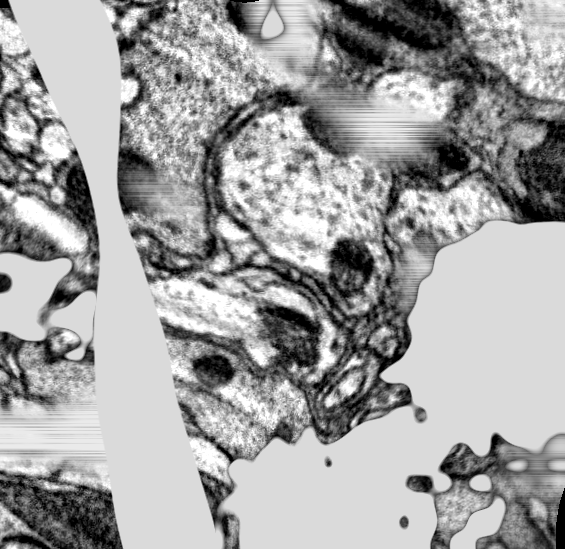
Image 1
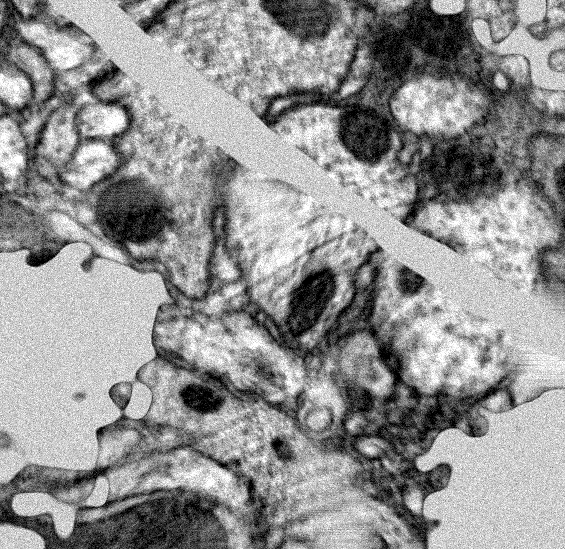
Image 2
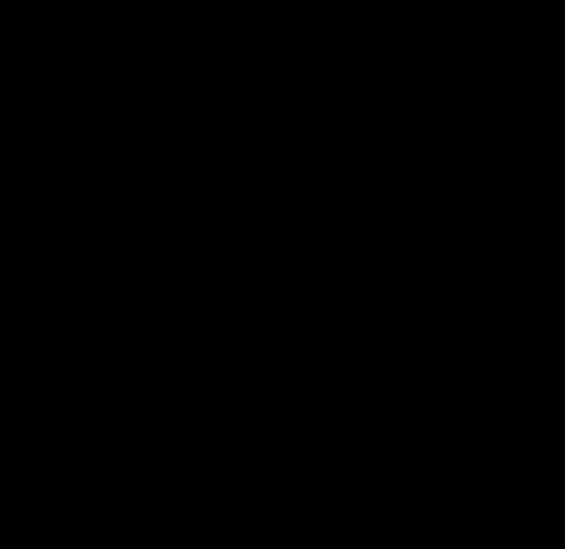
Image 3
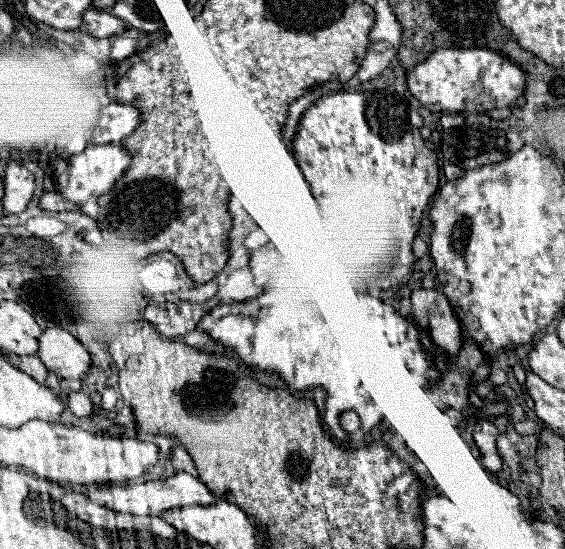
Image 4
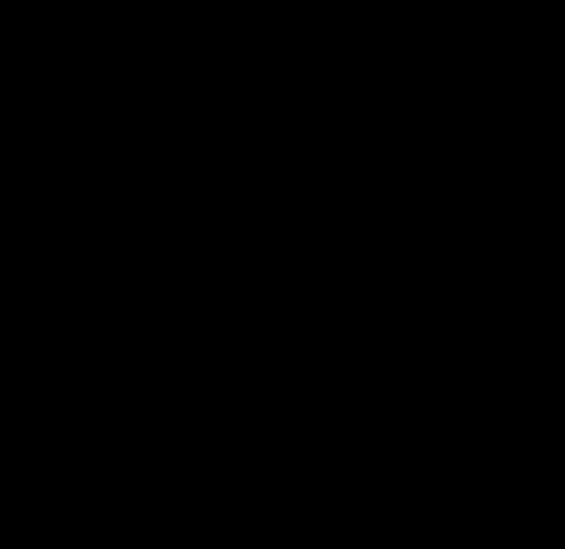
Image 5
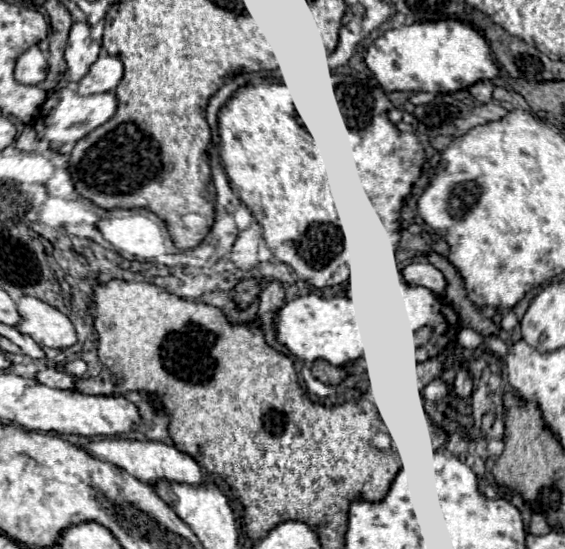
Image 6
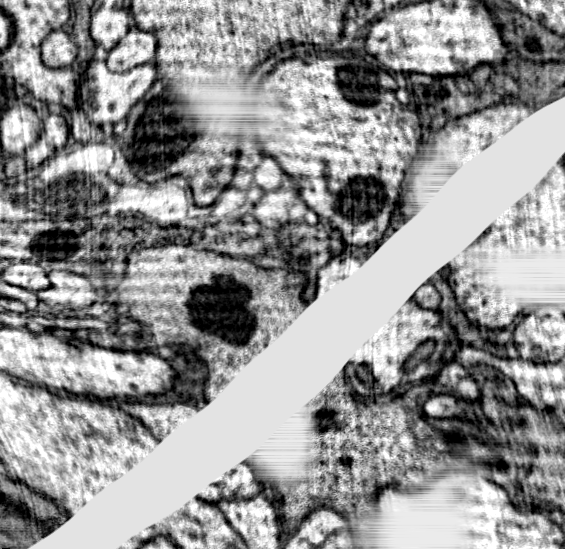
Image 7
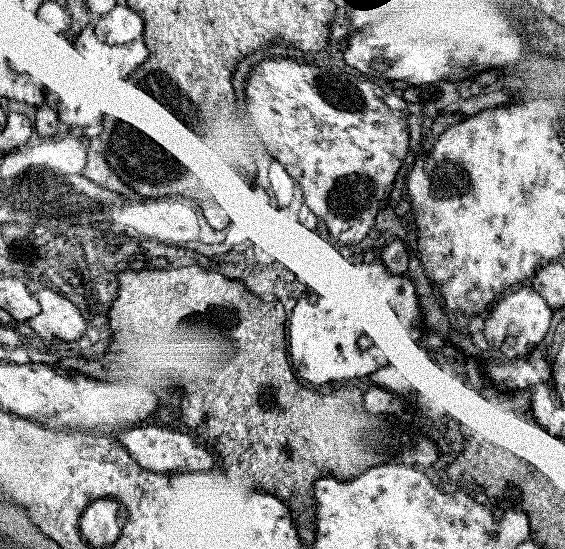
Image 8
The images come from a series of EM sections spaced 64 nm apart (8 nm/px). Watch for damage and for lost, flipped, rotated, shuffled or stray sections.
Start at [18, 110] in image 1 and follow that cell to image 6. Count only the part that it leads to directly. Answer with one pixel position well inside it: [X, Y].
[82, 53]

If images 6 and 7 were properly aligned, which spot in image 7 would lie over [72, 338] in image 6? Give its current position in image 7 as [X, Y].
[81, 298]

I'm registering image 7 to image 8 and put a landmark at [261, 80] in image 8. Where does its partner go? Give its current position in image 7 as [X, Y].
[282, 77]

